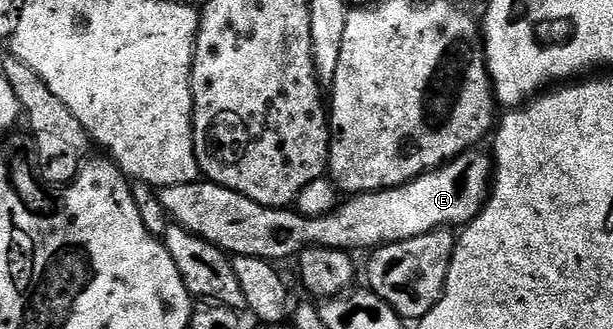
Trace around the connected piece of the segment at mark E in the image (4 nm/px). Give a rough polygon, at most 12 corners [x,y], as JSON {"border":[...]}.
{"border":[[470,149],[326,215],[208,181],[162,187],[166,216],[230,256],[358,253],[481,214]]}

